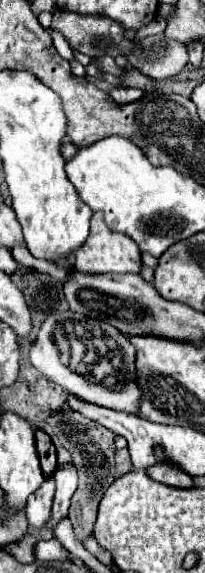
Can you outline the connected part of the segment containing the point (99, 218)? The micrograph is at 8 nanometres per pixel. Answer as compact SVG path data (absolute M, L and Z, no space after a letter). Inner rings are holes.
M95 212L91 218L91 234L87 242L75 252L73 268L83 274L123 274L123 272L141 272L141 266L143 262L139 246L131 238L119 232L111 232L103 220L103 214Z

